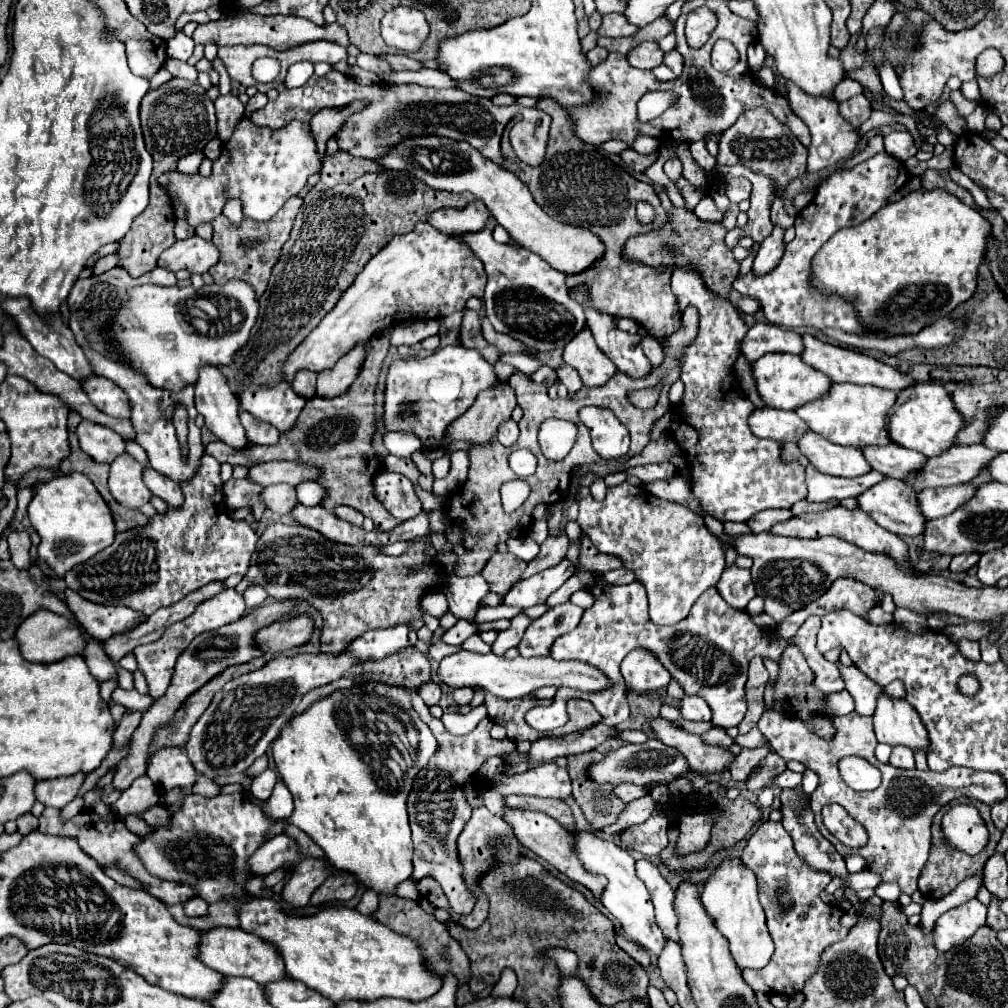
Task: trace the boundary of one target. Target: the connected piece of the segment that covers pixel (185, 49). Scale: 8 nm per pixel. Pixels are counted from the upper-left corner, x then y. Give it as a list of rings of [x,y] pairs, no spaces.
[[[176,32],[168,42],[166,42],[166,54],[176,60],[188,60],[194,50],[194,40],[186,36],[184,32]]]

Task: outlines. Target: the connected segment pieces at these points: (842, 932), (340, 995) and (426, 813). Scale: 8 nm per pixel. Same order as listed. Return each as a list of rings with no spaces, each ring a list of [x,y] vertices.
[[[768,820],[750,836],[742,862],[756,874],[758,898],[766,912],[768,932],[776,944],[770,964],[762,970],[744,970],[742,978],[756,992],[794,996],[816,970],[820,952],[828,944],[842,940],[858,922],[858,916],[849,915],[838,906],[837,914],[834,914],[834,907],[820,900],[818,894],[828,886],[832,876],[828,872],[808,868],[808,864],[796,854],[792,838],[780,822]]]
[[[246,898],[240,906],[240,928],[278,946],[290,978],[324,994],[332,1002],[402,998],[420,1002],[442,988],[442,978],[424,966],[416,940],[396,934],[350,908],[324,908],[310,918],[280,912],[270,898]]]
[[[410,692],[410,694],[412,694],[412,708],[418,712],[420,720],[428,724],[428,728],[432,730],[432,734],[438,740],[436,754],[416,774],[410,796],[408,796],[408,818],[410,818],[410,828],[412,828],[412,840],[416,846],[412,878],[420,880],[424,876],[434,876],[440,882],[440,886],[444,888],[452,910],[458,914],[470,914],[476,904],[476,896],[464,884],[462,866],[458,860],[458,846],[456,846],[460,830],[464,828],[464,824],[468,822],[468,818],[472,814],[472,808],[466,802],[462,788],[476,778],[480,766],[490,756],[500,756],[500,754],[512,752],[512,750],[516,750],[516,744],[508,742],[508,740],[494,740],[490,736],[490,728],[492,728],[490,718],[480,720],[480,724],[470,734],[454,736],[444,728],[442,720],[436,720],[430,716],[428,706],[416,692]]]

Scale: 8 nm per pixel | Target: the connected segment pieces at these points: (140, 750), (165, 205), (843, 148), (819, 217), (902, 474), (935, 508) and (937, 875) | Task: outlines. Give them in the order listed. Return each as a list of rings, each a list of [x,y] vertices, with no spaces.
[[[282,600],[282,602],[270,602],[270,604],[264,604],[264,606],[258,606],[254,610],[250,610],[246,616],[242,616],[240,620],[232,622],[232,624],[226,624],[218,630],[210,630],[210,632],[204,632],[200,636],[196,636],[192,640],[192,644],[180,654],[178,658],[178,664],[176,664],[176,672],[172,676],[172,682],[168,686],[168,692],[158,698],[150,710],[144,712],[142,716],[142,722],[140,726],[136,728],[136,732],[132,734],[132,750],[130,750],[130,756],[124,758],[118,766],[116,766],[116,772],[114,772],[114,780],[112,780],[112,786],[114,790],[126,790],[136,778],[144,776],[146,774],[146,758],[148,758],[148,746],[152,742],[152,736],[154,732],[158,730],[158,726],[164,726],[170,722],[170,718],[174,716],[174,712],[180,708],[180,704],[190,696],[194,694],[200,686],[204,686],[206,682],[210,682],[210,678],[214,678],[216,674],[224,672],[228,666],[236,666],[236,664],[246,664],[254,658],[260,658],[264,656],[264,652],[260,648],[256,648],[256,642],[254,642],[254,636],[256,636],[256,630],[264,628],[264,626],[270,626],[272,622],[280,620],[282,616],[286,616],[286,612],[292,610],[296,602],[294,600]]]
[[[150,184],[150,204],[148,204],[148,208],[132,222],[130,232],[118,244],[118,250],[116,250],[118,266],[128,270],[128,274],[132,274],[132,278],[138,278],[140,274],[146,274],[148,270],[156,268],[158,256],[176,242],[174,220],[176,218],[174,218],[174,210],[172,210],[172,202],[168,198],[168,192],[160,184]]]
[[[766,54],[766,66],[774,72],[776,80],[788,88],[788,100],[790,100],[792,110],[804,120],[804,124],[810,126],[810,134],[812,134],[812,144],[808,146],[808,150],[810,150],[810,172],[818,172],[822,168],[836,166],[842,160],[846,160],[848,154],[852,154],[856,150],[856,144],[860,140],[860,130],[858,128],[852,128],[840,116],[838,102],[832,100],[832,98],[810,98],[810,94],[804,94],[804,90],[798,90],[796,84],[792,84],[792,82],[788,82],[788,80],[784,80],[780,76],[780,72],[776,70],[774,58],[770,54]]]
[[[876,154],[868,158],[866,162],[854,166],[846,172],[836,172],[828,180],[824,180],[814,196],[814,200],[798,212],[796,218],[796,238],[786,244],[786,252],[780,260],[780,264],[770,270],[768,274],[756,276],[748,272],[742,278],[736,278],[734,290],[740,294],[748,294],[760,300],[762,312],[770,324],[784,326],[784,328],[840,328],[858,336],[866,336],[864,328],[860,326],[856,312],[852,304],[844,302],[842,298],[820,298],[820,294],[810,292],[810,272],[812,272],[812,258],[814,254],[826,244],[826,240],[840,228],[856,226],[868,220],[872,214],[876,214],[886,202],[888,196],[898,190],[898,176],[900,170],[906,170],[906,166],[888,156],[888,154]]]
[[[898,444],[888,446],[866,446],[864,458],[870,462],[870,466],[888,478],[906,480],[912,476],[918,476],[924,468],[926,458],[914,450],[908,450]]]
[[[956,484],[950,488],[926,488],[918,494],[920,510],[928,520],[942,518],[952,514],[952,510],[956,510],[964,502],[968,502],[972,494],[976,494],[976,486],[972,484]]]
[[[958,798],[956,802],[950,802],[950,804],[952,804],[952,806],[956,806],[956,804],[972,804],[972,806],[976,806],[978,810],[982,810],[982,812],[986,814],[984,818],[986,818],[986,826],[988,826],[988,830],[990,830],[990,842],[988,842],[988,846],[986,846],[980,854],[976,854],[976,856],[970,856],[970,854],[966,854],[966,852],[960,852],[960,850],[952,848],[952,846],[946,842],[946,836],[944,836],[944,832],[942,832],[942,828],[940,828],[940,818],[942,818],[942,814],[938,812],[938,814],[934,816],[934,824],[932,824],[932,850],[930,850],[930,858],[928,858],[928,862],[926,862],[926,866],[924,866],[922,874],[920,874],[920,880],[918,880],[918,888],[920,888],[920,892],[924,892],[926,898],[942,898],[942,896],[946,896],[948,892],[952,892],[952,890],[956,888],[956,884],[960,884],[964,878],[978,874],[978,872],[984,868],[986,858],[994,854],[994,848],[996,848],[996,844],[998,844],[998,840],[1000,840],[1000,836],[1002,836],[1002,832],[996,830],[994,822],[990,820],[990,806],[984,806],[982,802],[976,802],[974,798]]]

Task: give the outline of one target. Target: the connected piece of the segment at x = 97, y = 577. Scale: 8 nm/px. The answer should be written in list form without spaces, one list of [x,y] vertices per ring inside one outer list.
[[[204,454],[196,476],[182,484],[184,506],[156,514],[148,526],[116,534],[114,544],[72,568],[64,582],[88,602],[120,604],[146,616],[162,606],[172,606],[208,582],[230,574],[246,576],[258,536],[246,522],[234,522],[224,506],[220,462]]]

